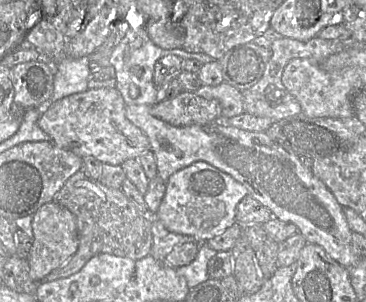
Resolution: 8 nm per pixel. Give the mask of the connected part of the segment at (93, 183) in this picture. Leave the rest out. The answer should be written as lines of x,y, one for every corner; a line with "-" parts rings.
83,170
72,175
55,195
54,200
67,208
75,217
78,231
78,249
64,265
45,276
42,281
51,282
69,277
95,255
106,253
130,259
142,259
151,253
152,215
144,215
126,197
123,191
104,186
99,180
91,179

